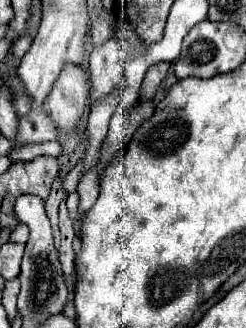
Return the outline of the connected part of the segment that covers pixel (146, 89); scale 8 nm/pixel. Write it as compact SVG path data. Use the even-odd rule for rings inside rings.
M158 64L158 66L152 66L142 82L142 88L140 88L140 100L152 100L158 86L162 84L162 80L166 78L168 74L168 68L170 64Z

